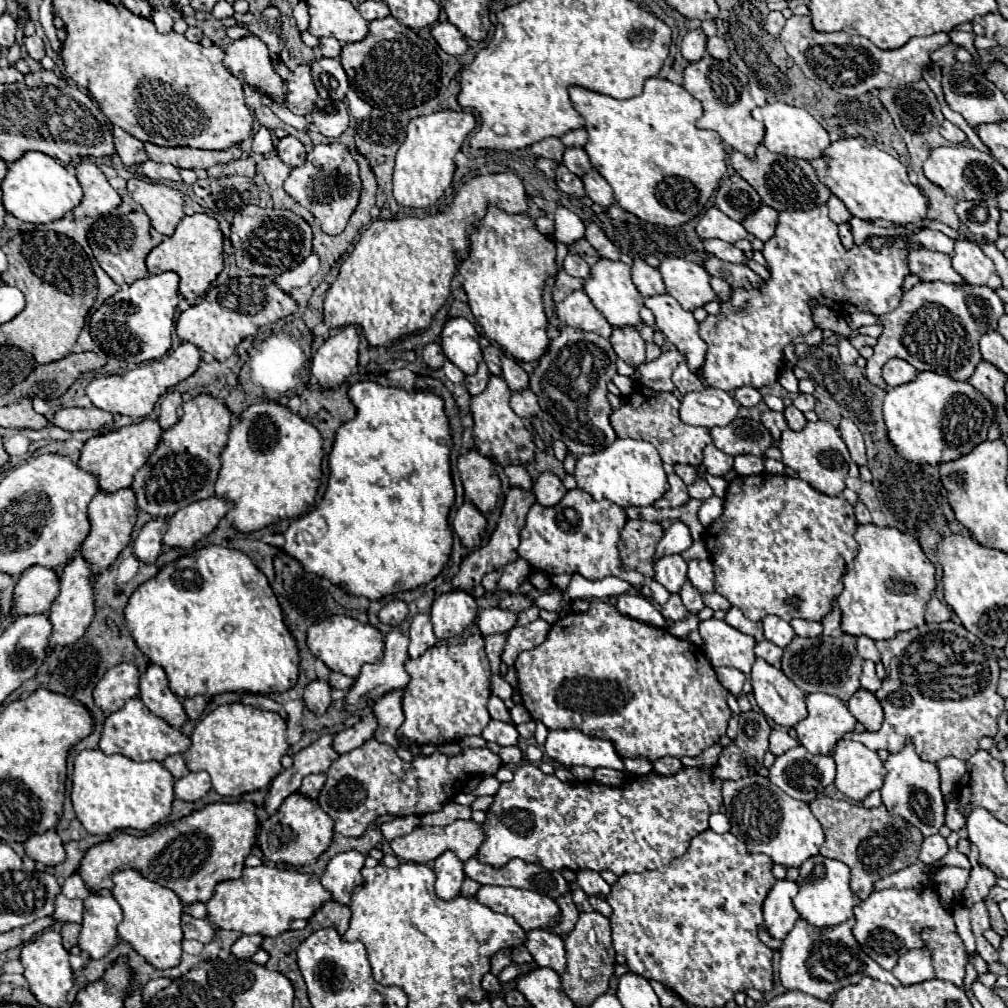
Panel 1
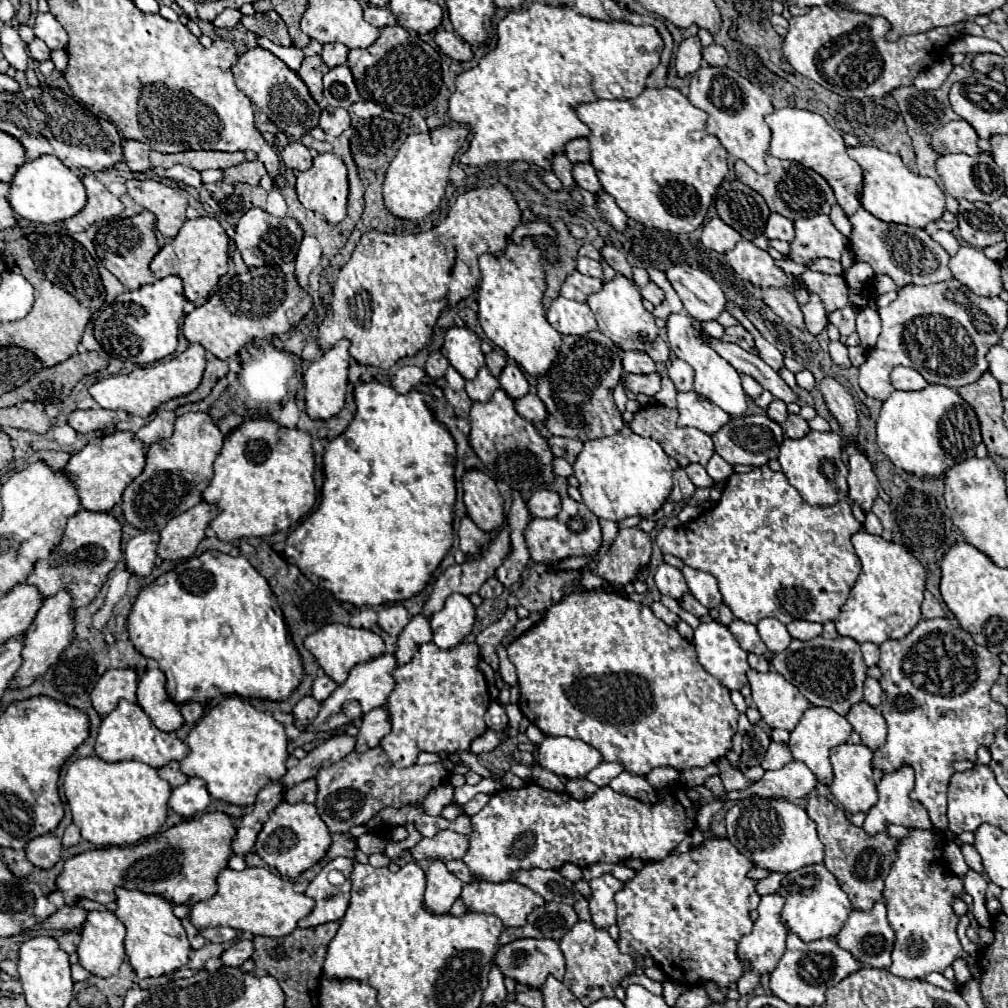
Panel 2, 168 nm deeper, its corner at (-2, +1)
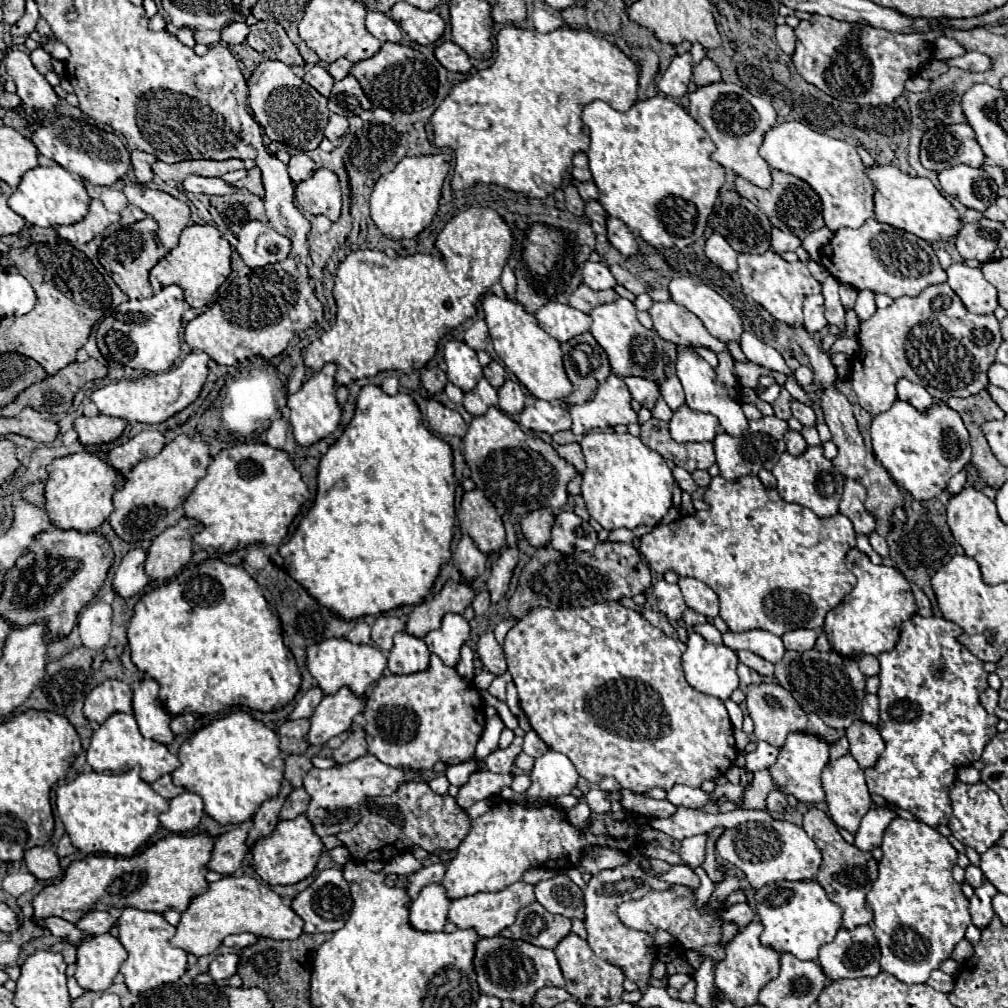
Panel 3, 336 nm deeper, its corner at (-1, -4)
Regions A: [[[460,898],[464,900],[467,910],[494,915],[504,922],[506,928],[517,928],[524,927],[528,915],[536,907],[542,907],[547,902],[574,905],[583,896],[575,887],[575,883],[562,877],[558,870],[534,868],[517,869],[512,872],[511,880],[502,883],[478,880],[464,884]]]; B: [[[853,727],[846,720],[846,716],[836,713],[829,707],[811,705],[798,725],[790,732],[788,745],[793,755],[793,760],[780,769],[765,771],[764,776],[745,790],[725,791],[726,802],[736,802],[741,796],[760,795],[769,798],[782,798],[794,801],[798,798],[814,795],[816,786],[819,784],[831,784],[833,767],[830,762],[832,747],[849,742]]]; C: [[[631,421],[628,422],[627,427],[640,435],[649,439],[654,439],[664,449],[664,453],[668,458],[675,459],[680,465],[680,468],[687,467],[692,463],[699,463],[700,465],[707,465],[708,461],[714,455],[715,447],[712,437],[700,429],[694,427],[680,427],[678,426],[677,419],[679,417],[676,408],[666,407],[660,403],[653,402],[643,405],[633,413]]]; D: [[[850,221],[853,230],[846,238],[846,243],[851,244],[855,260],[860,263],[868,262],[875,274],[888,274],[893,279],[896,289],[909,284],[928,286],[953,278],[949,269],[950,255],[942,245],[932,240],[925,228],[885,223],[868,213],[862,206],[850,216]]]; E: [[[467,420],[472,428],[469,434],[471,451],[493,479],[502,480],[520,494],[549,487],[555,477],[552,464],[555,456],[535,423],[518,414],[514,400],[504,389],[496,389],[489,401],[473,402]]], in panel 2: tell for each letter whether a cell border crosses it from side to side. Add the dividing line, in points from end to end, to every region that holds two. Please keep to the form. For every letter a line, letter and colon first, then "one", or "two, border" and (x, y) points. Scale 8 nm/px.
A: two, border (511, 880), (524, 884), (547, 901)
B: two, border (793, 760), (801, 760), (817, 777), (819, 783)
C: one
D: one
E: one

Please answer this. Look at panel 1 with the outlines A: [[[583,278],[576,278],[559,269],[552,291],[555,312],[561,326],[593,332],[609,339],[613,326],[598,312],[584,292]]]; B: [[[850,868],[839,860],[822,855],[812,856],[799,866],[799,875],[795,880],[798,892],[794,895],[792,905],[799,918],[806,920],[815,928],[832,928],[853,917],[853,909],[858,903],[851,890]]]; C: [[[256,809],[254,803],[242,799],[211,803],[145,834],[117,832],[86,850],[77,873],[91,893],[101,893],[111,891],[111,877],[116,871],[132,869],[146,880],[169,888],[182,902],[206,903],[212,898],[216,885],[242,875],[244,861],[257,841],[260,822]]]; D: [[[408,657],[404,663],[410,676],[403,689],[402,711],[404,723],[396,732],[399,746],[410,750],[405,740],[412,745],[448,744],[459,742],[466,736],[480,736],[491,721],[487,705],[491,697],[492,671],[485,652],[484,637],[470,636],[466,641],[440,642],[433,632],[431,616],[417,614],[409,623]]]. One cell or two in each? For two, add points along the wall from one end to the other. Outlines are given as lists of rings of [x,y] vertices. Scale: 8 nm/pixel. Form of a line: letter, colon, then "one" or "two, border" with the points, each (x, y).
A: two, border (582, 289), (575, 289), (555, 303)
B: one
C: one
D: two, border (439, 642), (428, 647), (419, 656), (409, 658)

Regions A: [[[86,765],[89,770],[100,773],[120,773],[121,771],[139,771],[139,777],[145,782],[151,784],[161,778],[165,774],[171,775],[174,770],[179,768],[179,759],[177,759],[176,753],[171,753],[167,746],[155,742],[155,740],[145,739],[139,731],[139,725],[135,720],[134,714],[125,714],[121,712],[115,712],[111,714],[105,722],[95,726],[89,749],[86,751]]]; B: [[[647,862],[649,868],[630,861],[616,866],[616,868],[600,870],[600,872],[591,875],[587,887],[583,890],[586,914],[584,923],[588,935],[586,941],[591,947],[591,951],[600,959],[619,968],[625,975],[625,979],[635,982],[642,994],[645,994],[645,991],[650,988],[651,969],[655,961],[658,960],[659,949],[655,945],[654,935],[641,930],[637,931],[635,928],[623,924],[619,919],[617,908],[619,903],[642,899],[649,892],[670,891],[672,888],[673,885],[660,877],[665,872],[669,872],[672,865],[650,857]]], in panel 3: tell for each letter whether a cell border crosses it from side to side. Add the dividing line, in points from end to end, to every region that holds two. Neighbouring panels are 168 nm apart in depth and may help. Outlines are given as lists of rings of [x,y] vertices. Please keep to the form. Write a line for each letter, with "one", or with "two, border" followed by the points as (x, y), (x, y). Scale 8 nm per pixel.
A: one
B: one

